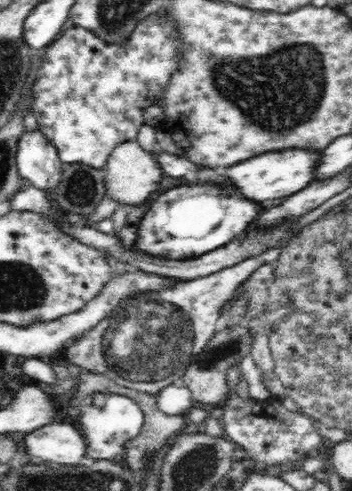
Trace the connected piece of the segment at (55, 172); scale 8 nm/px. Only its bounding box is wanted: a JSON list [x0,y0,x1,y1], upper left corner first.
[16,130,63,191]

